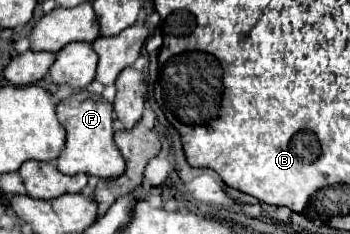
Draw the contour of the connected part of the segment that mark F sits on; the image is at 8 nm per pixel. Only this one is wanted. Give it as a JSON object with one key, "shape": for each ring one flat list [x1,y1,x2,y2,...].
{"shape":[[74,93,70,99,64,99,56,107,58,119,66,129,66,147,56,159,56,167,64,175,86,173,94,177,118,177,124,171,124,159,114,143,112,129,112,105,94,93]]}

